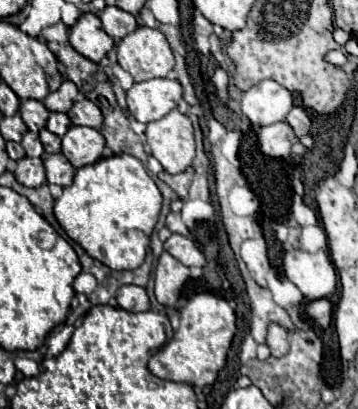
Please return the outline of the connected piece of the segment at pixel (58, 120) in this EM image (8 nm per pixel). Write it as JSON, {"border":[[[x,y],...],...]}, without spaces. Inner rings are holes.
{"border":[[[50,113],[48,125],[46,125],[46,129],[50,133],[54,133],[58,137],[64,137],[64,133],[68,131],[68,127],[70,127],[70,119],[68,119],[66,113]]]}

